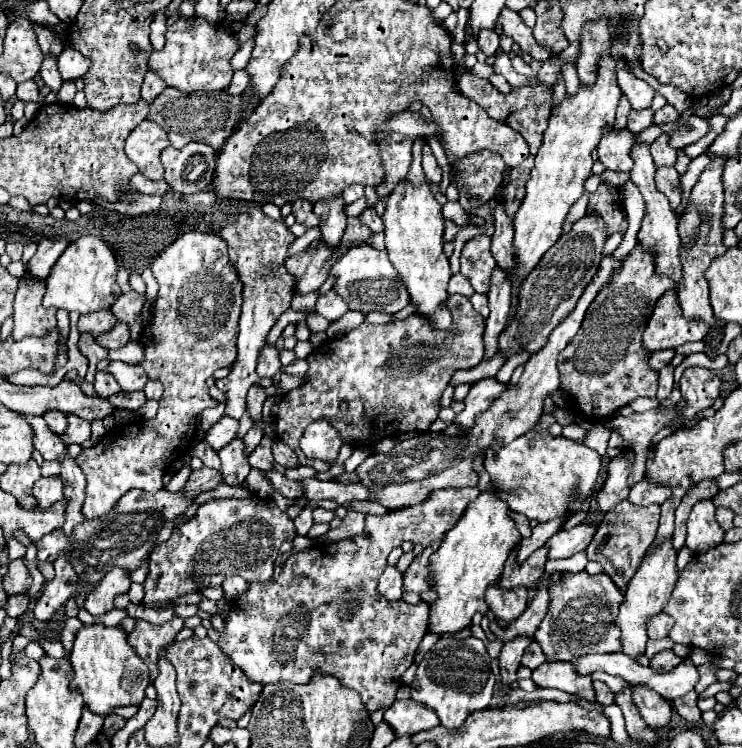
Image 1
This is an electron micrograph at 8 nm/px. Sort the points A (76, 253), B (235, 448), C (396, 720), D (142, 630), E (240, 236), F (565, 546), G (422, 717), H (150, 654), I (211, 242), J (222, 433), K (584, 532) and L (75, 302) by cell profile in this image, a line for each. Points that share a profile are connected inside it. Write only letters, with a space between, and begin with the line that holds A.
A L
B
C G
D H
E
F K
I
J

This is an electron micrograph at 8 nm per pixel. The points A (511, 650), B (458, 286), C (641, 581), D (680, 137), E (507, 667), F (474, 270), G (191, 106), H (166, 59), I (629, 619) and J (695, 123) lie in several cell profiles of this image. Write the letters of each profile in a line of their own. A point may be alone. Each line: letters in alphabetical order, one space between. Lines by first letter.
A E
B
C I
D J
F
G
H

